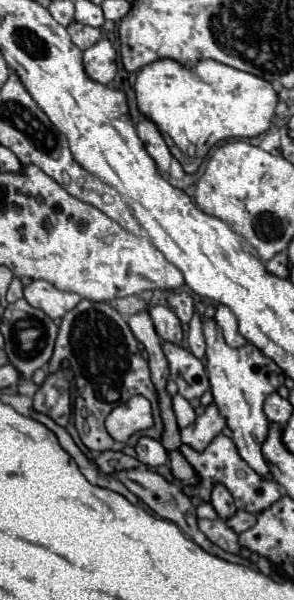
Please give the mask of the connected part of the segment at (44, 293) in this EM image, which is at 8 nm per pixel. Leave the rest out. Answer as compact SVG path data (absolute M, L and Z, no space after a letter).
M33 280L25 288L25 300L33 308L43 310L49 318L55 320L55 318L61 318L63 314L67 314L69 310L73 310L73 306L77 306L77 302L81 302L81 296L73 294L73 292L61 292L45 280Z

